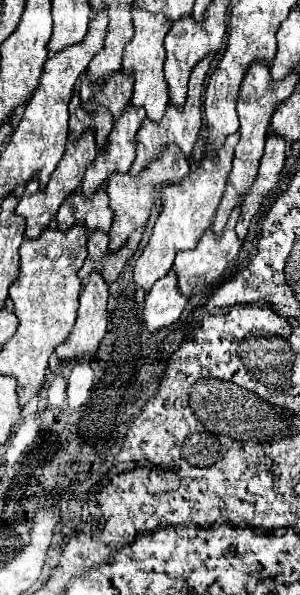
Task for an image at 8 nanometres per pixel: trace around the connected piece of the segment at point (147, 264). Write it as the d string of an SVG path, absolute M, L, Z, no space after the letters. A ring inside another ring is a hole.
M238 132L232 134L228 142L224 142L224 148L220 148L220 154L216 154L214 158L206 154L200 166L192 170L182 182L164 188L162 212L152 230L150 242L146 244L142 256L136 260L136 266L134 266L134 282L138 288L144 288L144 292L148 292L158 278L168 274L178 250L194 248L200 242L200 236L204 234L204 230L212 226L216 208L228 184L228 174L232 170L232 156L234 156L236 142L238 142Z

